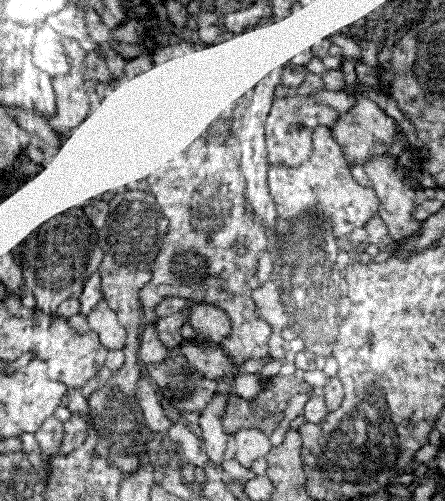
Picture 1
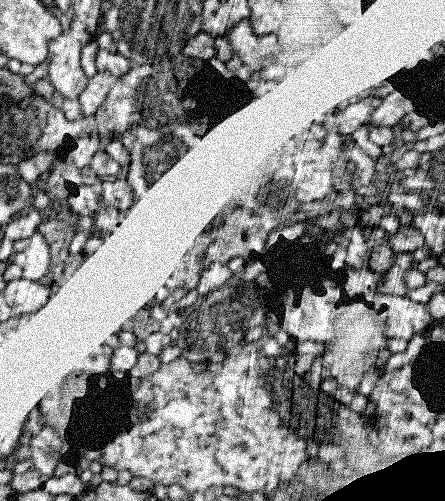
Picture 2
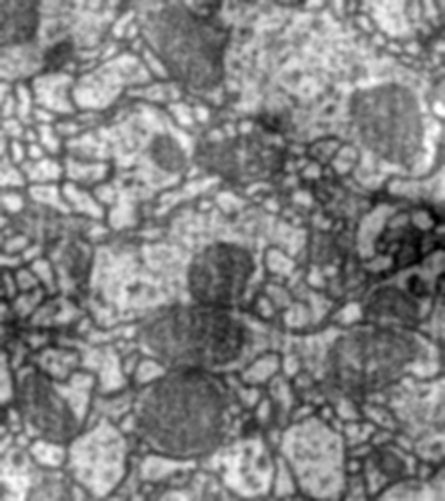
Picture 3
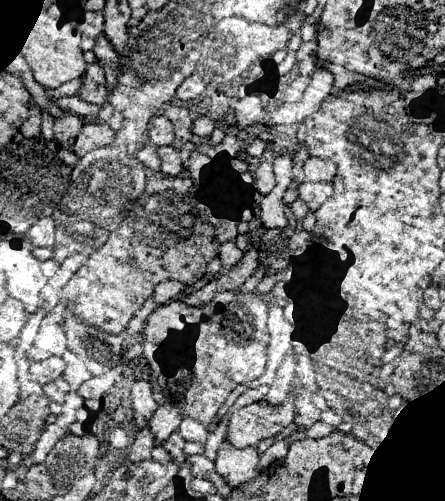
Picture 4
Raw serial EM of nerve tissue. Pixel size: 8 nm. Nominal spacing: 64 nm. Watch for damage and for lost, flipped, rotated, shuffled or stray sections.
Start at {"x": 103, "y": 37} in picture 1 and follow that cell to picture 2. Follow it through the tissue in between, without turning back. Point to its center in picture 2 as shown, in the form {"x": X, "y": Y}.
{"x": 346, "y": 121}

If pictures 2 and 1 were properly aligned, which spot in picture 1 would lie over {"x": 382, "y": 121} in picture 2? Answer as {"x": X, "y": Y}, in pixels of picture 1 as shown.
{"x": 122, "y": 23}

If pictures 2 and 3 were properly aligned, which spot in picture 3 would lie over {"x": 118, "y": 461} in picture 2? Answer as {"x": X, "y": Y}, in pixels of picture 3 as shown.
{"x": 382, "y": 59}

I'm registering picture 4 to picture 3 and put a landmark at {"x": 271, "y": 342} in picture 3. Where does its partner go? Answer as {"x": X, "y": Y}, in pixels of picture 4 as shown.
{"x": 127, "y": 141}

